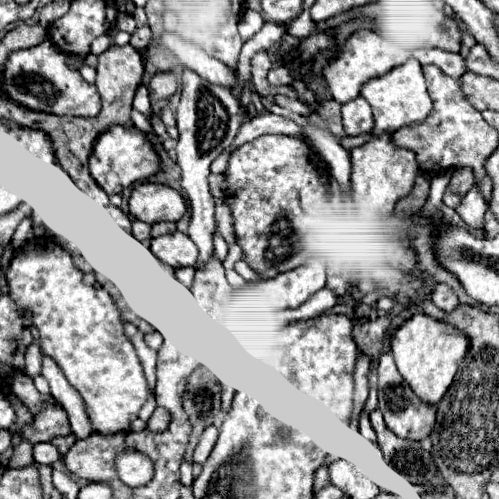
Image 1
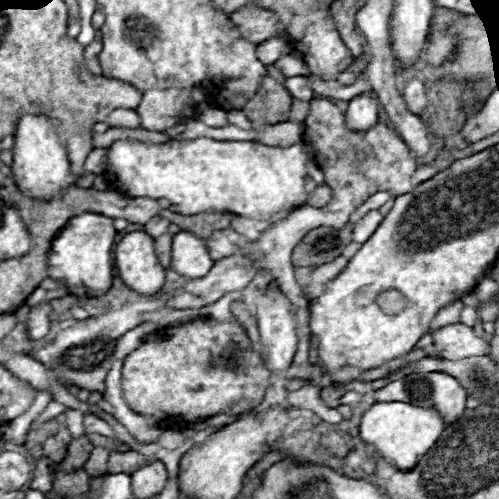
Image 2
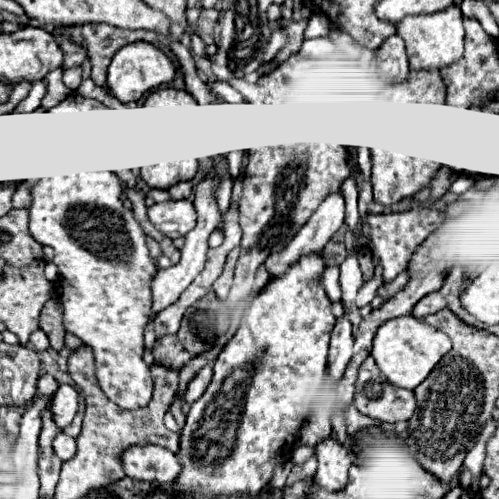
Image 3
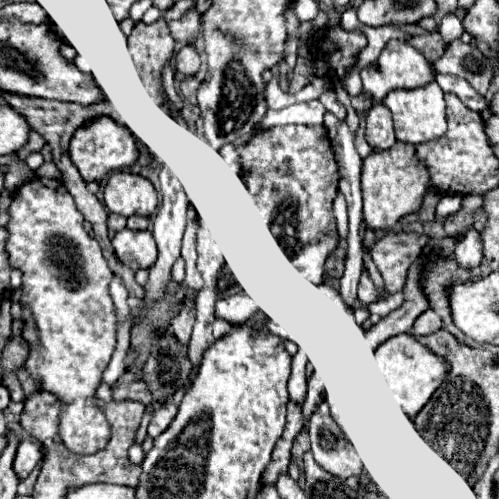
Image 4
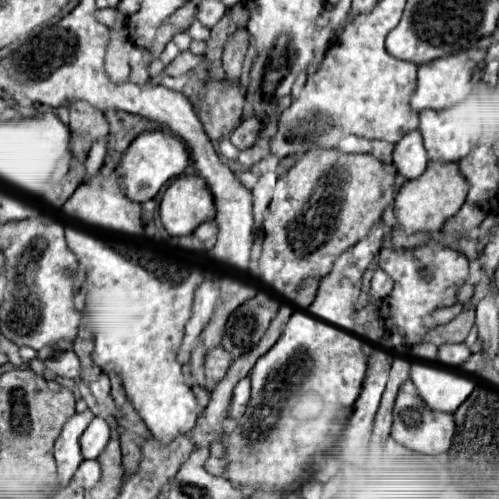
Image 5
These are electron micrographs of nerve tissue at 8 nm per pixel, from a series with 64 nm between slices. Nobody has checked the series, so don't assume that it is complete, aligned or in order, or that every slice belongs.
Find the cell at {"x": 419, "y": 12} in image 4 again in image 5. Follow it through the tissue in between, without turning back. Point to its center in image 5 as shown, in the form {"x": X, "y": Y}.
{"x": 453, "y": 13}

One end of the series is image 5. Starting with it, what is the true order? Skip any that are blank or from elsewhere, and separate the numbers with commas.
5, 3, 4, 1, 2

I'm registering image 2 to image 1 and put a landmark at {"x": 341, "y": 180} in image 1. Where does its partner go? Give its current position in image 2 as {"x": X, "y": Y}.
{"x": 202, "y": 435}

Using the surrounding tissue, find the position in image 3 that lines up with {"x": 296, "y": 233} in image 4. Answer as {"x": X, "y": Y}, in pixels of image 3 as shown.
{"x": 298, "y": 211}

